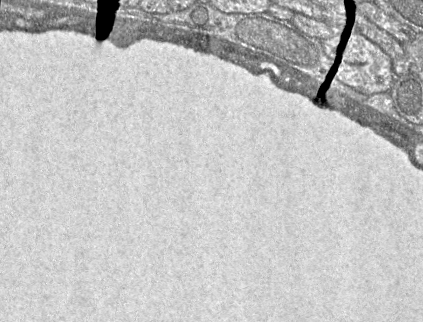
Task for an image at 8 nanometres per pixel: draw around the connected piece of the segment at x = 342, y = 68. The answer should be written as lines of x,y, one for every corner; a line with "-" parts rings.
341,37
341,48
332,59
340,75
354,89
366,95
390,92
396,80
392,58
366,38

